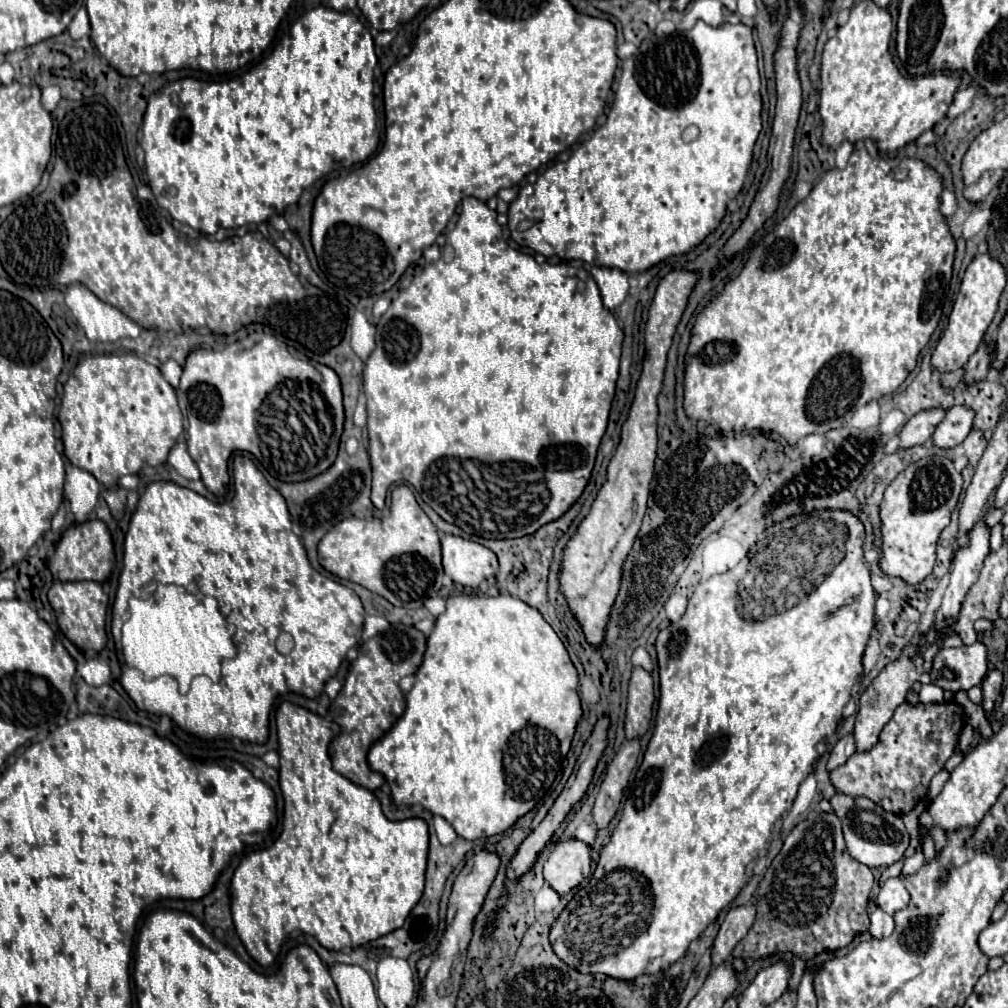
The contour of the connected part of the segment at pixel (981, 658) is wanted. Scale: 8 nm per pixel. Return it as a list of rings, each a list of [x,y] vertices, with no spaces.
[[[983,643],[941,649],[931,667],[931,683],[957,693],[981,685],[987,673],[987,647]]]

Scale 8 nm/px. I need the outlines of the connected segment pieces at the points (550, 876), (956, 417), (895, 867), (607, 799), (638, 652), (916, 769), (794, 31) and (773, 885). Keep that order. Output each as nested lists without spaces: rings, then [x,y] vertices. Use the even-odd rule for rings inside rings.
[[[579,839],[559,841],[543,865],[545,881],[559,893],[565,895],[591,875],[591,853],[589,845]]]
[[[953,407],[945,413],[941,425],[933,433],[933,445],[939,449],[957,447],[973,427],[973,411],[969,407]]]
[[[904,858],[894,863],[893,865],[887,867],[880,877],[879,885],[882,886],[885,883],[885,881],[887,881],[887,879],[889,878],[900,877],[902,873],[903,864]]]
[[[625,739],[619,751],[615,753],[613,761],[607,765],[605,779],[601,783],[601,789],[597,793],[597,801],[593,807],[595,827],[603,829],[613,819],[615,811],[619,809],[623,789],[629,783],[629,775],[637,763],[639,757],[639,739]]]
[[[637,647],[637,649],[633,651],[631,663],[633,663],[635,667],[643,667],[645,671],[653,671],[653,663],[651,663],[651,657],[649,657],[649,653],[645,651],[645,647]]]
[[[905,701],[895,709],[895,715],[881,731],[877,745],[865,753],[853,753],[845,765],[831,771],[831,783],[837,793],[867,797],[885,811],[905,815],[925,797],[931,777],[939,773],[953,755],[963,723],[963,709],[955,701],[939,705],[909,705]]]
[[[789,1],[789,19],[783,25],[783,33],[781,33],[781,41],[779,41],[779,49],[775,53],[775,71],[777,71],[777,105],[775,105],[775,119],[773,119],[773,133],[771,133],[771,141],[769,141],[769,151],[767,151],[767,169],[761,177],[761,185],[757,189],[757,195],[753,199],[753,205],[749,209],[747,219],[741,223],[741,227],[735,231],[735,235],[727,241],[725,245],[725,257],[733,257],[735,253],[739,253],[749,237],[775,213],[777,209],[777,199],[781,193],[781,187],[789,175],[789,167],[791,167],[791,153],[793,153],[793,137],[795,137],[795,127],[799,121],[799,111],[801,111],[801,83],[797,77],[797,57],[795,57],[795,45],[799,39],[799,31],[801,31],[801,23],[803,23],[803,13],[799,11],[799,7]]]
[[[819,813],[813,823],[811,819],[799,821],[793,827],[793,831],[787,835],[783,849],[773,859],[763,881],[755,891],[753,901],[757,907],[757,917],[749,933],[733,949],[733,957],[739,957],[743,961],[753,961],[775,953],[791,951],[793,955],[807,961],[821,951],[827,949],[837,951],[847,947],[857,935],[869,929],[869,915],[865,907],[867,907],[867,899],[871,897],[873,883],[875,879],[871,869],[867,865],[857,863],[847,853],[843,833],[841,833],[841,821],[837,819],[835,813]]]

